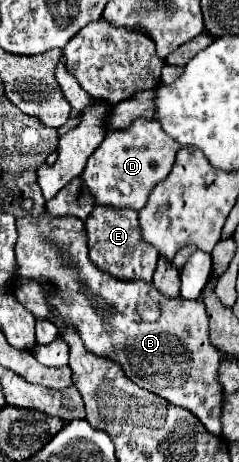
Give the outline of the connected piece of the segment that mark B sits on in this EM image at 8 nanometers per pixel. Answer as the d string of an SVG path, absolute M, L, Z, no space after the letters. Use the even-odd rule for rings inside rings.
M46 210L36 218L16 218L18 228L18 242L16 242L16 264L18 264L18 278L22 280L38 280L44 286L52 286L48 294L48 306L52 308L52 314L48 320L56 324L60 336L64 330L74 328L80 334L80 340L84 346L96 354L110 360L116 360L134 384L140 388L154 392L168 400L170 404L182 406L190 410L206 428L210 434L222 438L222 424L220 424L220 412L222 412L222 390L218 388L218 362L222 358L222 352L212 346L208 338L208 316L202 300L182 300L182 298L166 298L162 296L154 284L146 284L142 280L118 280L110 274L98 270L92 260L88 258L88 238L86 238L86 226L80 218L74 216L50 216ZM142 296L150 296L162 306L162 316L158 322L144 322L136 314L136 304Z

